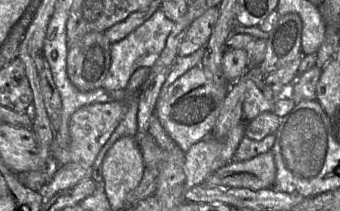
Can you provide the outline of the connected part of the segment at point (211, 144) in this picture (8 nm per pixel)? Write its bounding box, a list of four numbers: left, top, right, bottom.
[185,122,246,188]

